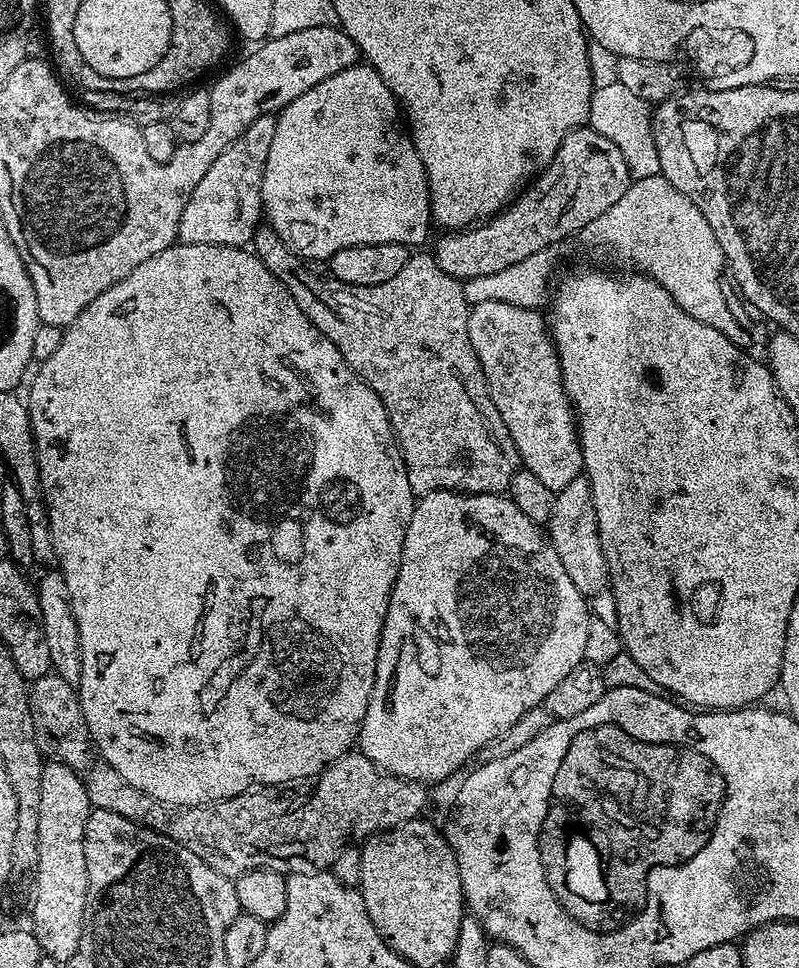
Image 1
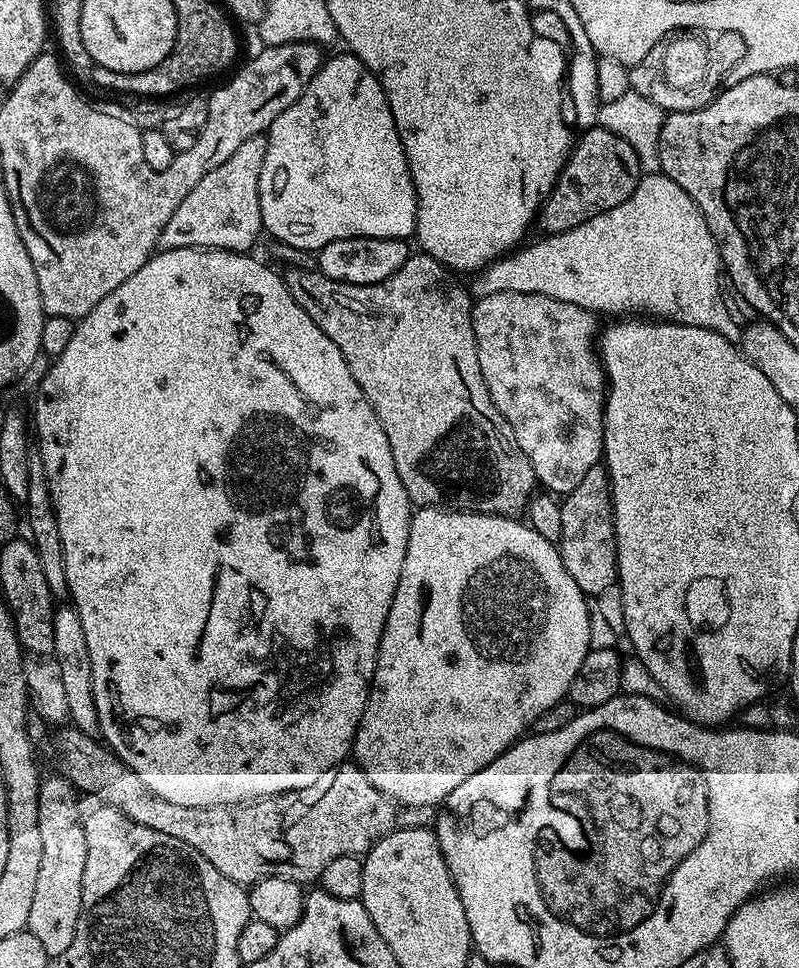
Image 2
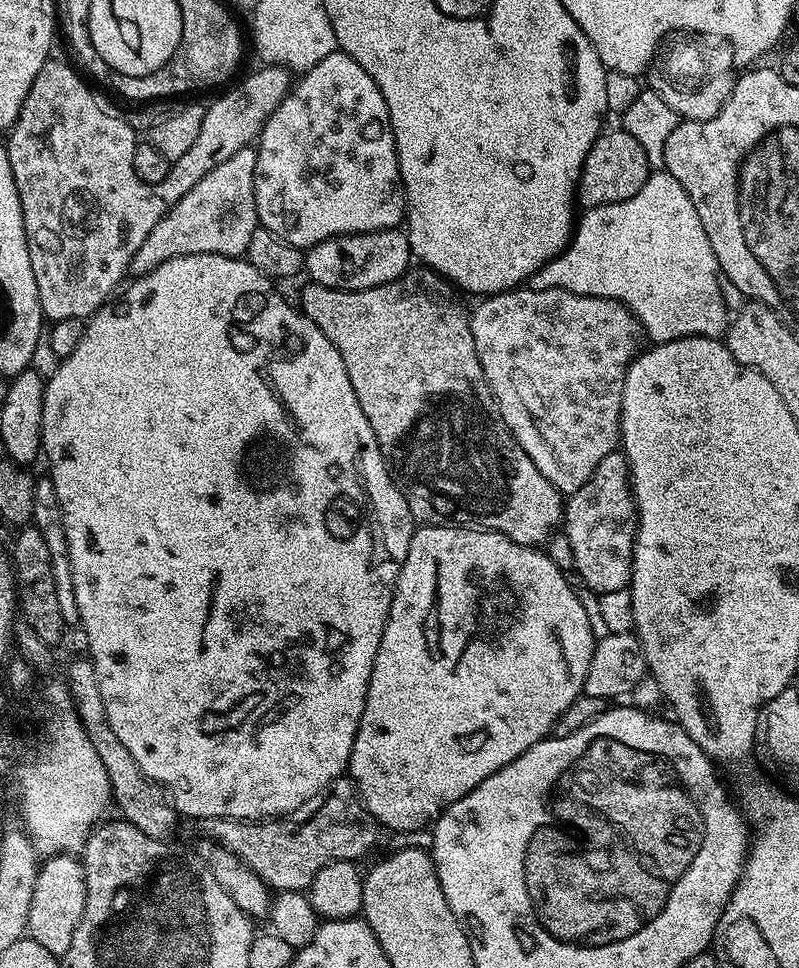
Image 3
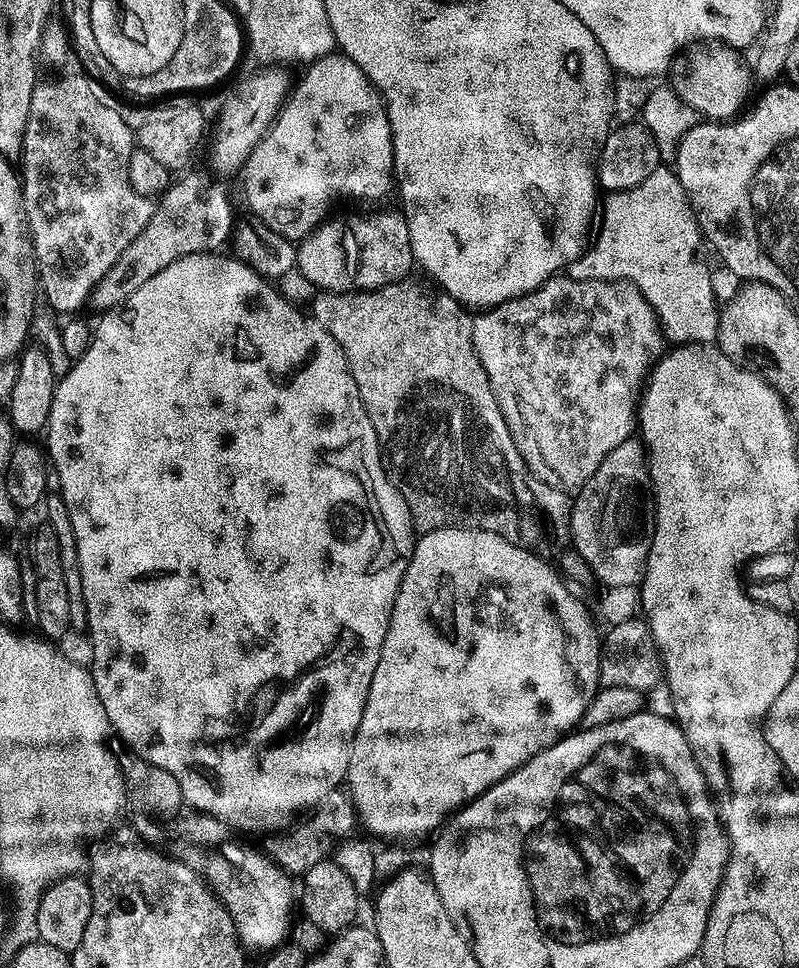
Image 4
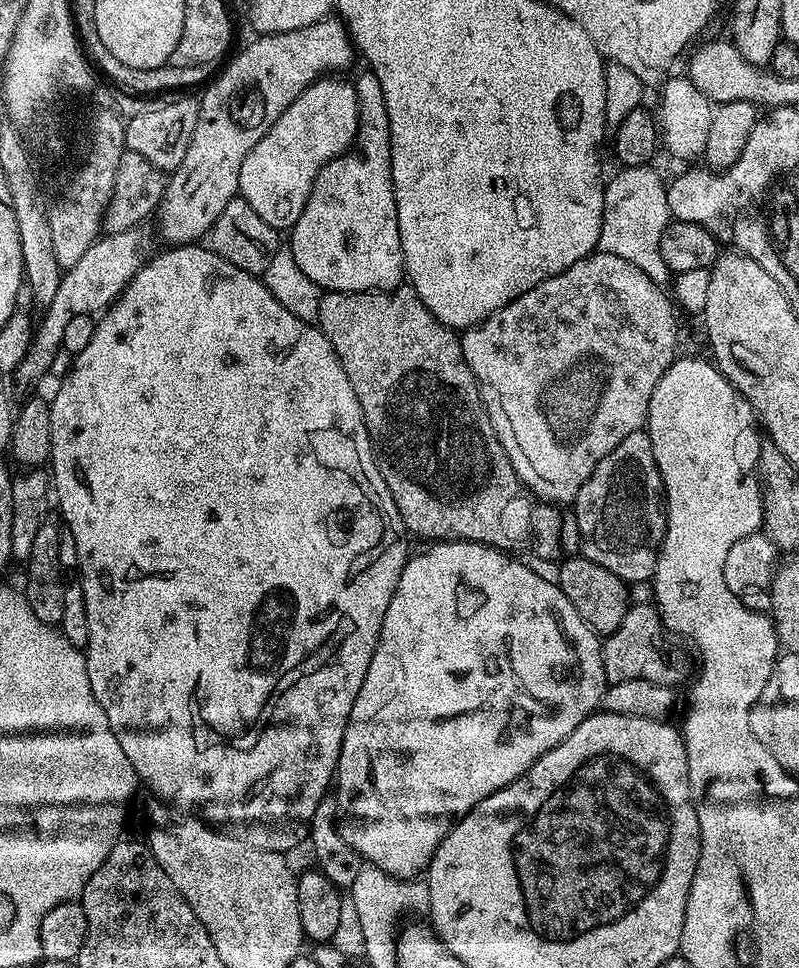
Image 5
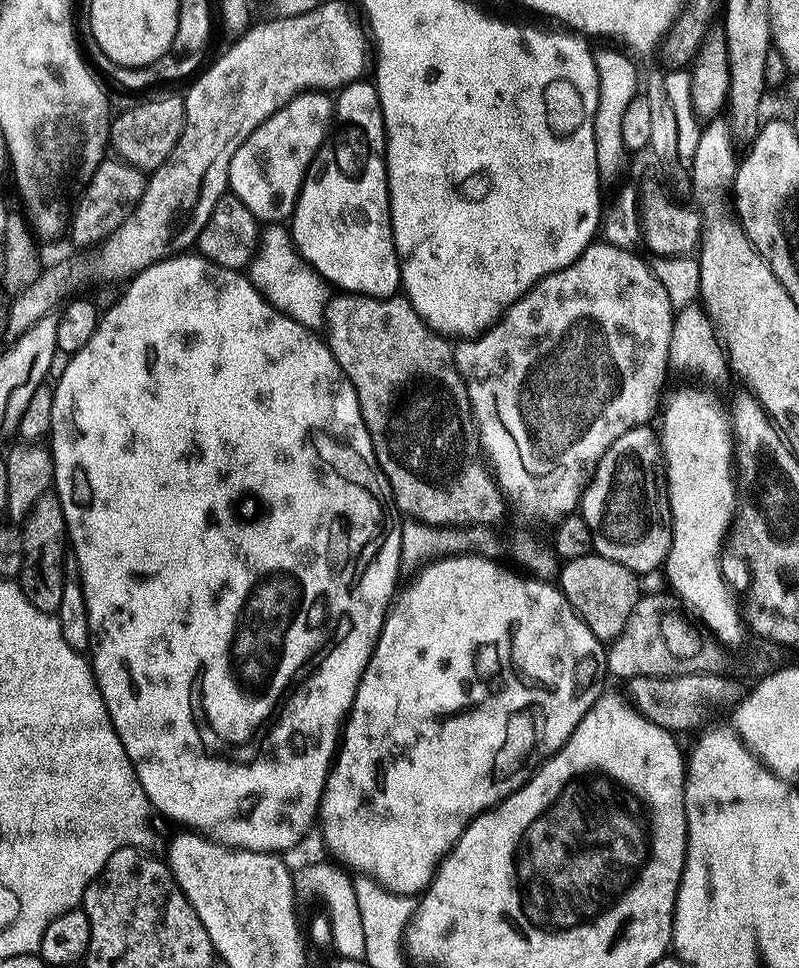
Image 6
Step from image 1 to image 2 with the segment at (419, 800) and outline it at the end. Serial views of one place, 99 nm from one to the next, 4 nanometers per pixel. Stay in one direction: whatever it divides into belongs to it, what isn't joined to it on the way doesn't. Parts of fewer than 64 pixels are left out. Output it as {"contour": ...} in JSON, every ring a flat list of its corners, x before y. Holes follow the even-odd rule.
{"contour":[[64,726,60,729,62,729,61,732,57,734,56,741,52,744,52,752,56,755,56,764,60,767,57,768,59,775,66,777,85,797,87,797,86,795,93,796,96,802,100,804,109,804,114,810,122,810,122,814,126,814,126,818,138,822,138,826,150,826,150,830,158,830,162,834,170,834,170,838,178,838,178,842,186,842,186,846,194,846,194,850,198,850,198,854,202,854,202,858,206,858,210,862,210,866,214,866,214,870,226,874,226,878,230,878,235,884,251,886,262,879,281,876,284,879,292,879,300,885,308,886,311,880,312,883,319,881,322,870,326,870,326,866,330,866,330,862,334,862,334,858,342,858,343,856,363,857,365,852,369,852,387,832,393,831,398,824,398,821,396,821,397,805,389,800,386,794,382,794,382,790,378,790,374,786,374,782,370,782,370,778,366,778,366,774,362,771,360,765,355,762,337,764,335,768,326,770,326,774,321,774,312,785,306,786,302,790,283,792,282,794,274,794,273,796,259,796,257,800,243,800,237,804,223,804,222,806,174,806,174,802,166,802,154,795,144,785,142,778,138,778,138,774,131,772,112,753,112,749,97,739,97,737,87,736,82,730,71,726]]}

